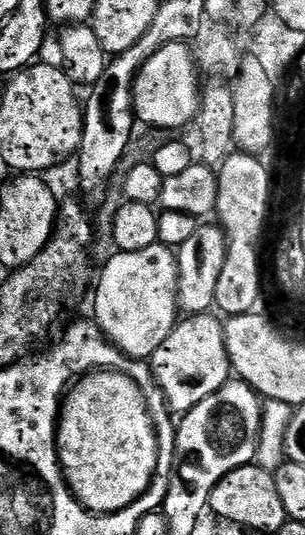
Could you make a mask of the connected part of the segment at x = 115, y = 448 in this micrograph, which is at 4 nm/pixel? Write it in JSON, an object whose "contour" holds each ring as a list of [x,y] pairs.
{"contour":[[[93,372],[65,394],[57,424],[57,459],[73,495],[90,514],[117,514],[150,493],[157,474],[157,430],[141,386],[127,375]]]}

